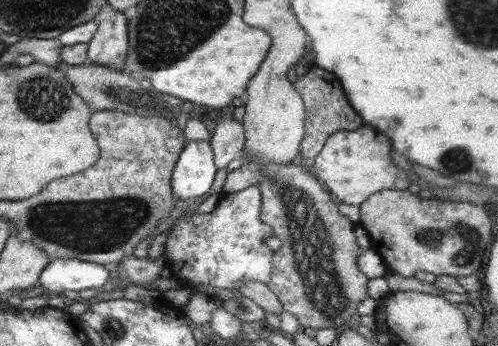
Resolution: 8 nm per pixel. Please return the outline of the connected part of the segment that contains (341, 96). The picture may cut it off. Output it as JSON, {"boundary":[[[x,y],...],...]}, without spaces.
{"boundary":[[[323,68],[303,69],[296,81],[295,88],[307,108],[304,136],[300,142],[300,154],[304,160],[318,156],[330,135],[338,131],[353,131],[364,124],[356,110],[350,106],[338,77]]]}

